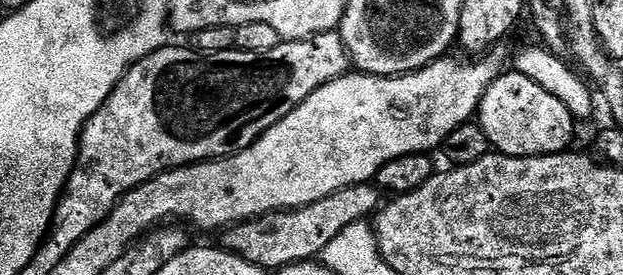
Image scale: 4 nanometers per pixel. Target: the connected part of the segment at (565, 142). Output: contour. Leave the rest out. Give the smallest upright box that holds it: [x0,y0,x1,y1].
[477,70,577,156]

